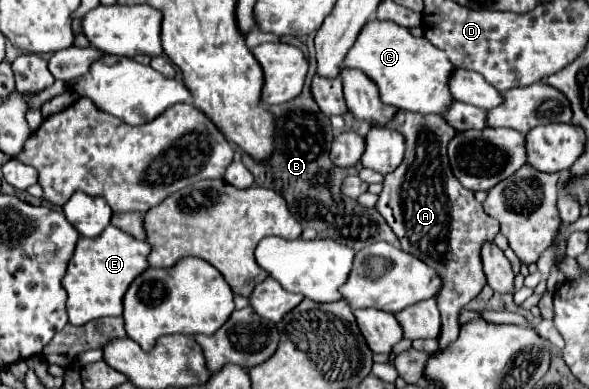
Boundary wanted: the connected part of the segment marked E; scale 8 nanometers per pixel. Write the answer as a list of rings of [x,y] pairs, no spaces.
[[[108,225],[104,233],[100,233],[94,239],[80,237],[74,255],[68,263],[68,271],[62,279],[62,287],[68,293],[66,311],[70,323],[78,327],[100,317],[122,315],[122,297],[132,279],[148,267],[146,263],[148,253],[150,245],[146,241],[136,241],[112,225]]]

